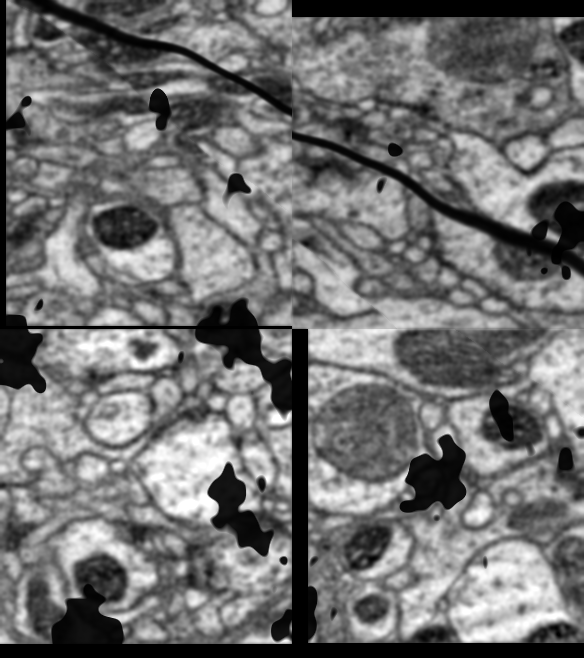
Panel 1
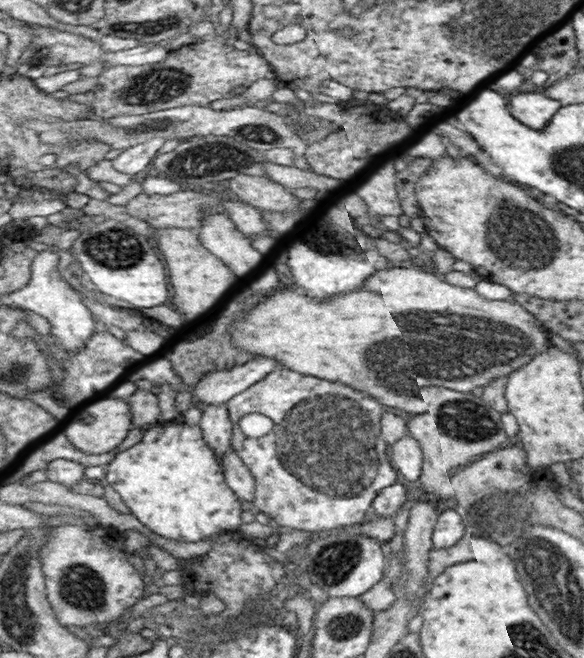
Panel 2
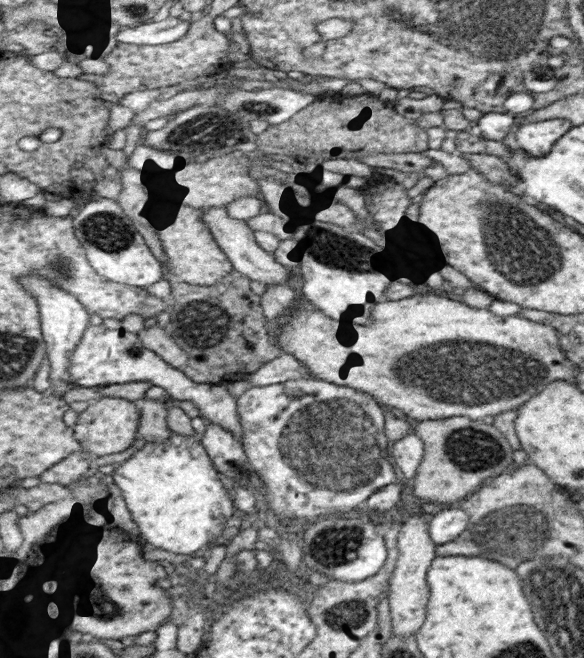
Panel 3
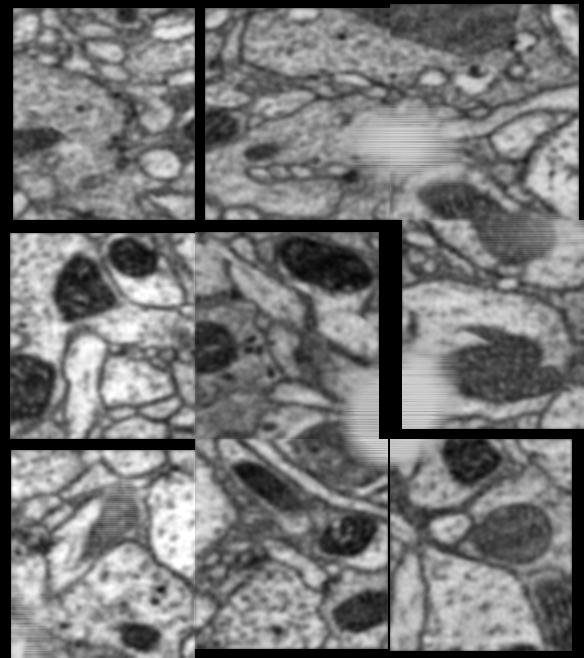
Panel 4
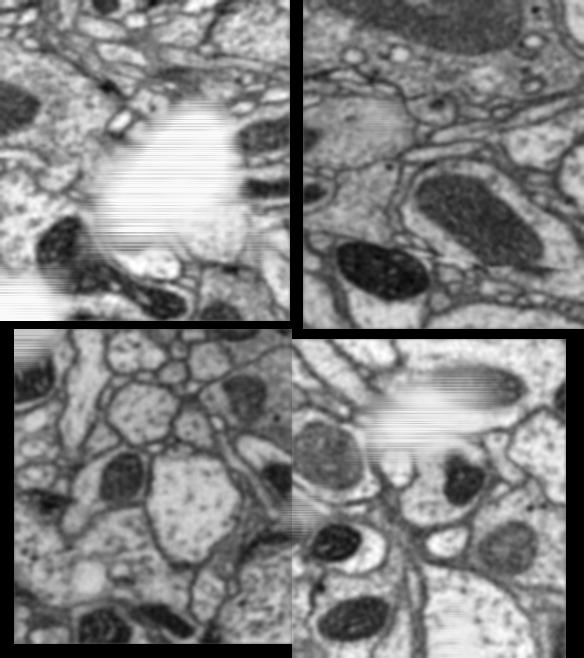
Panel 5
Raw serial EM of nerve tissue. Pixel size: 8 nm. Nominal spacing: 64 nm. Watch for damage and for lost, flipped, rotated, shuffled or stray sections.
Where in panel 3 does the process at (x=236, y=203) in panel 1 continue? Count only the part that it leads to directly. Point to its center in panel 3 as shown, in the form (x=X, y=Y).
(x=235, y=239)

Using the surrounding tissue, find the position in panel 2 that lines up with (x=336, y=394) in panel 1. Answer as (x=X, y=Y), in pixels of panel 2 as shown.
(x=298, y=403)

